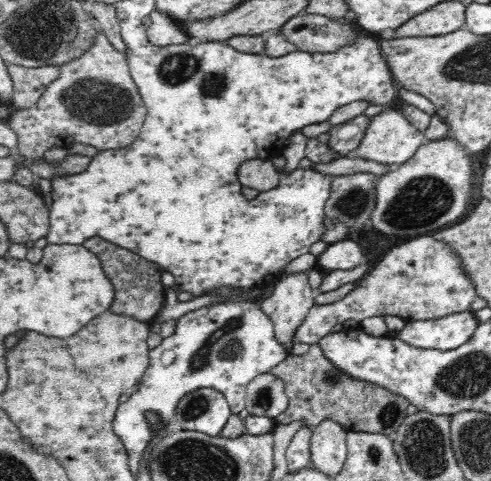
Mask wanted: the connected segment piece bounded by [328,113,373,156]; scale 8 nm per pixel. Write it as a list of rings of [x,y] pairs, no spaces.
[[[364,113],[347,120],[342,124],[336,124],[332,130],[328,132],[331,139],[328,145],[346,156],[348,151],[354,150],[360,146],[361,140],[364,139],[373,116],[368,116]]]

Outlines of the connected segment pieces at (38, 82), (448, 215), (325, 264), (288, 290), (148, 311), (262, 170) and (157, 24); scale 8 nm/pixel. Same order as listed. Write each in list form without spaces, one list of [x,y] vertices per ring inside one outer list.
[[[12,64],[7,66],[7,70],[13,82],[12,105],[19,108],[36,105],[45,88],[58,76],[60,68],[25,68]]]
[[[453,136],[450,139],[428,141],[394,171],[379,177],[375,186],[376,202],[370,216],[373,228],[394,236],[419,237],[432,234],[446,226],[460,222],[472,207],[470,154]]]
[[[348,239],[328,246],[317,258],[317,265],[332,271],[354,271],[364,264],[365,260],[358,244]]]
[[[307,272],[282,276],[268,297],[257,301],[264,314],[273,322],[278,344],[291,350],[298,328],[315,305],[315,291],[310,287]]]
[[[100,237],[88,238],[82,245],[99,258],[103,272],[114,285],[113,299],[109,309],[115,313],[132,316],[142,322],[152,321],[164,304],[165,290],[161,281],[163,269],[142,258],[136,251],[124,249]]]
[[[269,157],[248,160],[238,168],[238,179],[242,186],[256,188],[260,192],[276,188],[282,176]]]
[[[153,11],[150,26],[147,27],[148,39],[156,46],[167,44],[186,44],[192,41],[184,22],[178,22],[164,12]]]

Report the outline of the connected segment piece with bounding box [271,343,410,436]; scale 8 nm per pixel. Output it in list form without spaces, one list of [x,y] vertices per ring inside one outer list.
[[[318,343],[311,344],[304,354],[289,352],[284,360],[271,368],[271,373],[284,383],[289,398],[288,410],[275,418],[276,424],[301,422],[300,427],[314,429],[320,422],[332,420],[348,432],[362,431],[392,436],[410,414],[410,401],[406,397],[342,371],[338,365],[330,362]]]

